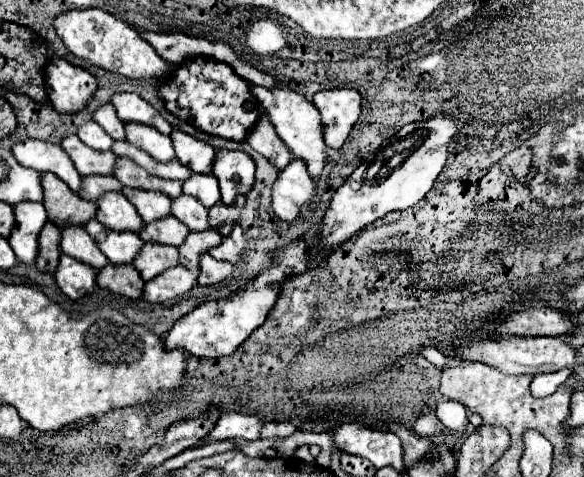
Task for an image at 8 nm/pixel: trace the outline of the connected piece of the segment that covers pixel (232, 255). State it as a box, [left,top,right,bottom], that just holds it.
[209,225,247,265]

